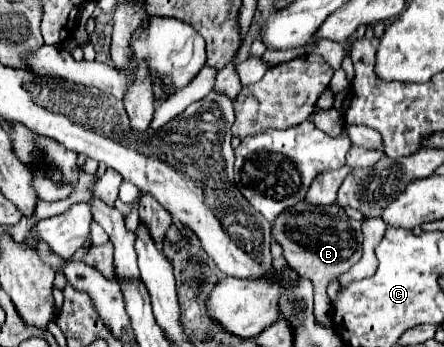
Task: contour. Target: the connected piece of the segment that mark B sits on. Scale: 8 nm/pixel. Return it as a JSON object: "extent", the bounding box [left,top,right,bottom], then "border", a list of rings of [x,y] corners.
{"extent":[272,201,362,325],"border":[[[300,201],[300,205],[292,205],[276,217],[272,223],[272,237],[284,249],[284,259],[300,277],[306,277],[314,285],[314,313],[318,323],[332,325],[332,305],[326,293],[326,287],[332,279],[346,273],[352,263],[358,263],[362,257],[362,229],[360,223],[346,217],[344,209],[338,205],[310,205],[308,201]]]}

